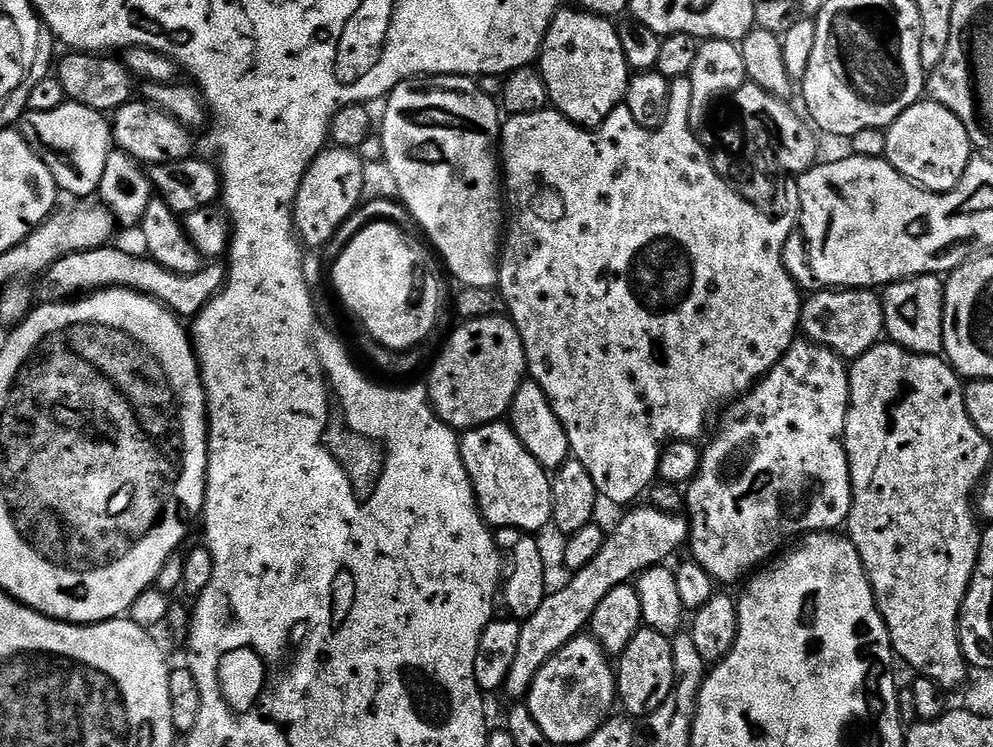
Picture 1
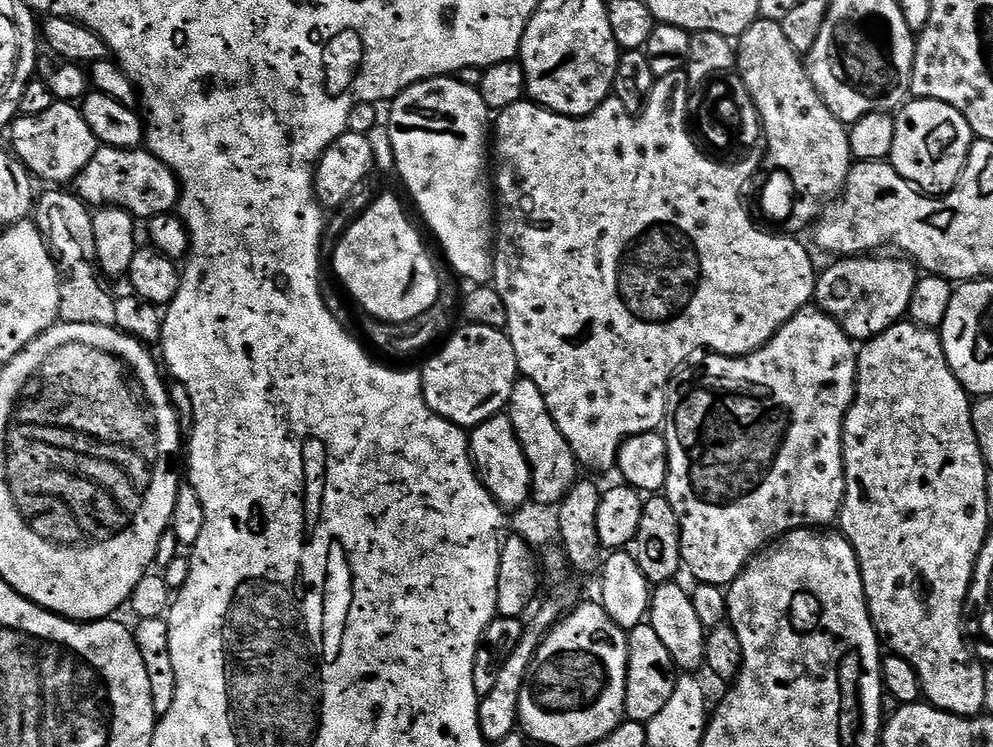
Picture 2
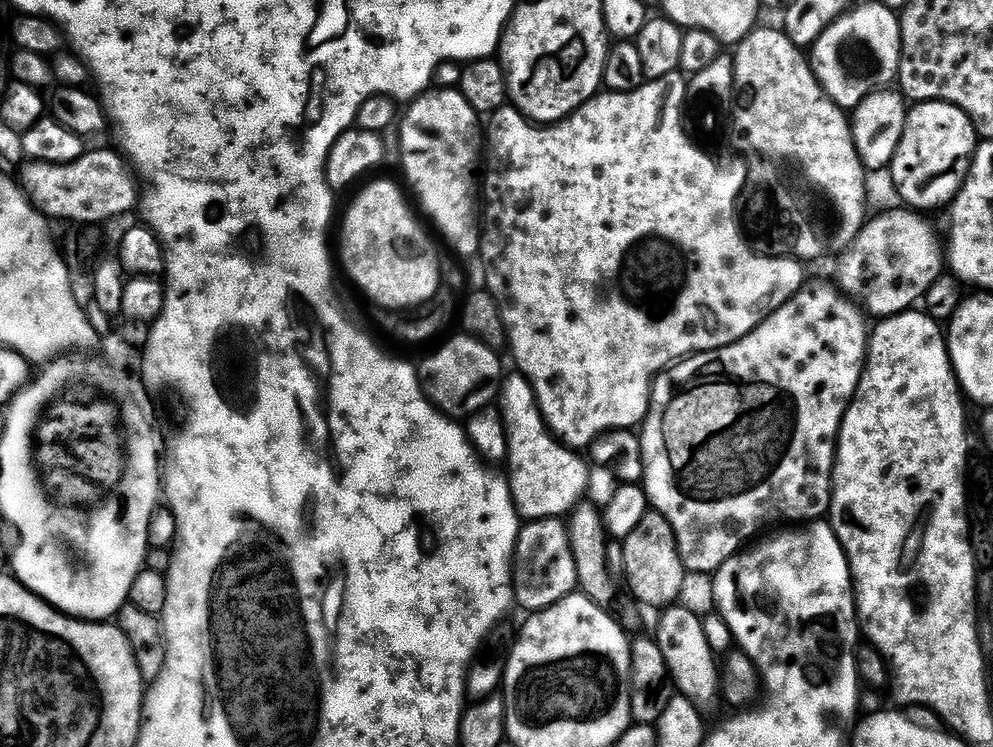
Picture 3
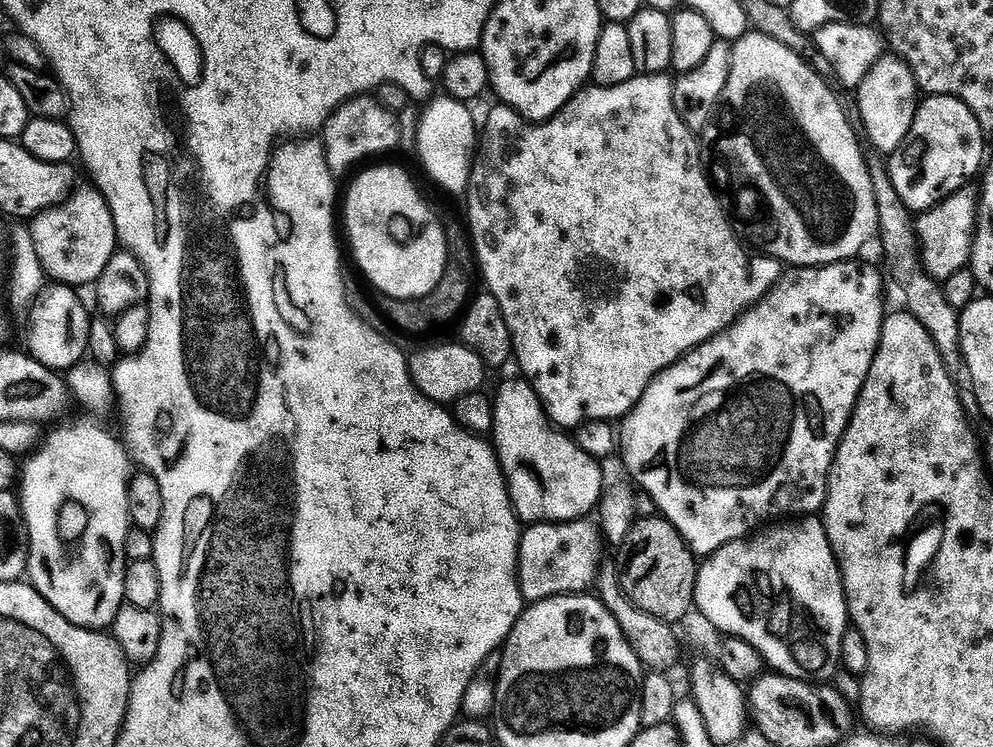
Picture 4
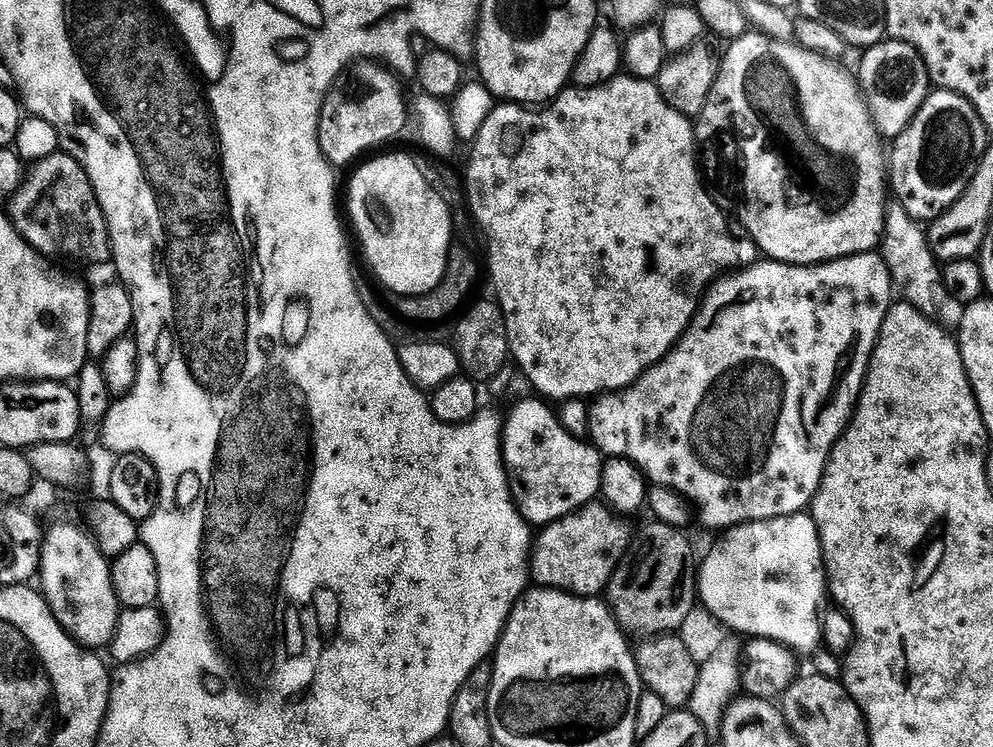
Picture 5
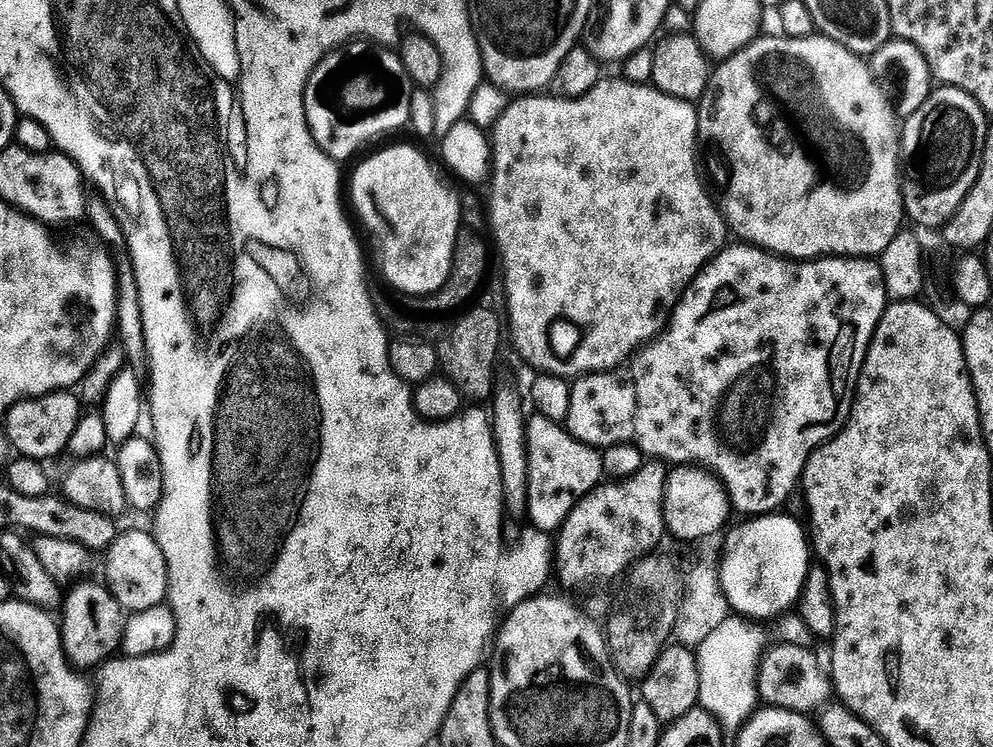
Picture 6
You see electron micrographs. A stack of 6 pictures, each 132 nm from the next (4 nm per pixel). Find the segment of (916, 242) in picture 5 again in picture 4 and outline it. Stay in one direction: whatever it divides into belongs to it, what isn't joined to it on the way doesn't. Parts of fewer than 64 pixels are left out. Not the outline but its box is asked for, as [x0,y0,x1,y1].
[880,205,974,390]

